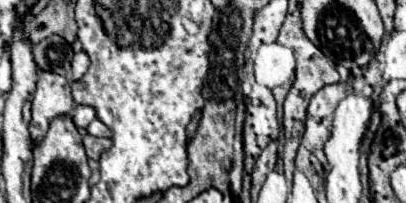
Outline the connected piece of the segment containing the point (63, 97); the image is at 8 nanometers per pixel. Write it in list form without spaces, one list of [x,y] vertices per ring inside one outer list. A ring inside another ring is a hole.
[[[37,71],[37,93],[33,97],[33,119],[29,131],[33,135],[33,143],[45,135],[49,129],[49,121],[61,113],[73,109],[75,101],[71,97],[69,81],[51,71]]]

